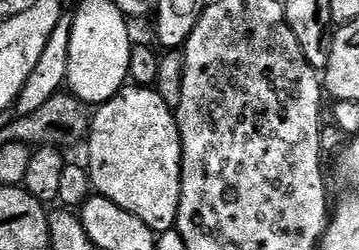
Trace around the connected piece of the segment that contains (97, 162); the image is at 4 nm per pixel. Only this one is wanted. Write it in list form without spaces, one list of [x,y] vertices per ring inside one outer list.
[[[124,85],[92,113],[86,146],[85,166],[98,197],[113,200],[113,204],[125,208],[125,212],[137,216],[156,232],[174,227],[179,215],[183,149],[175,111],[161,100],[158,90]]]

